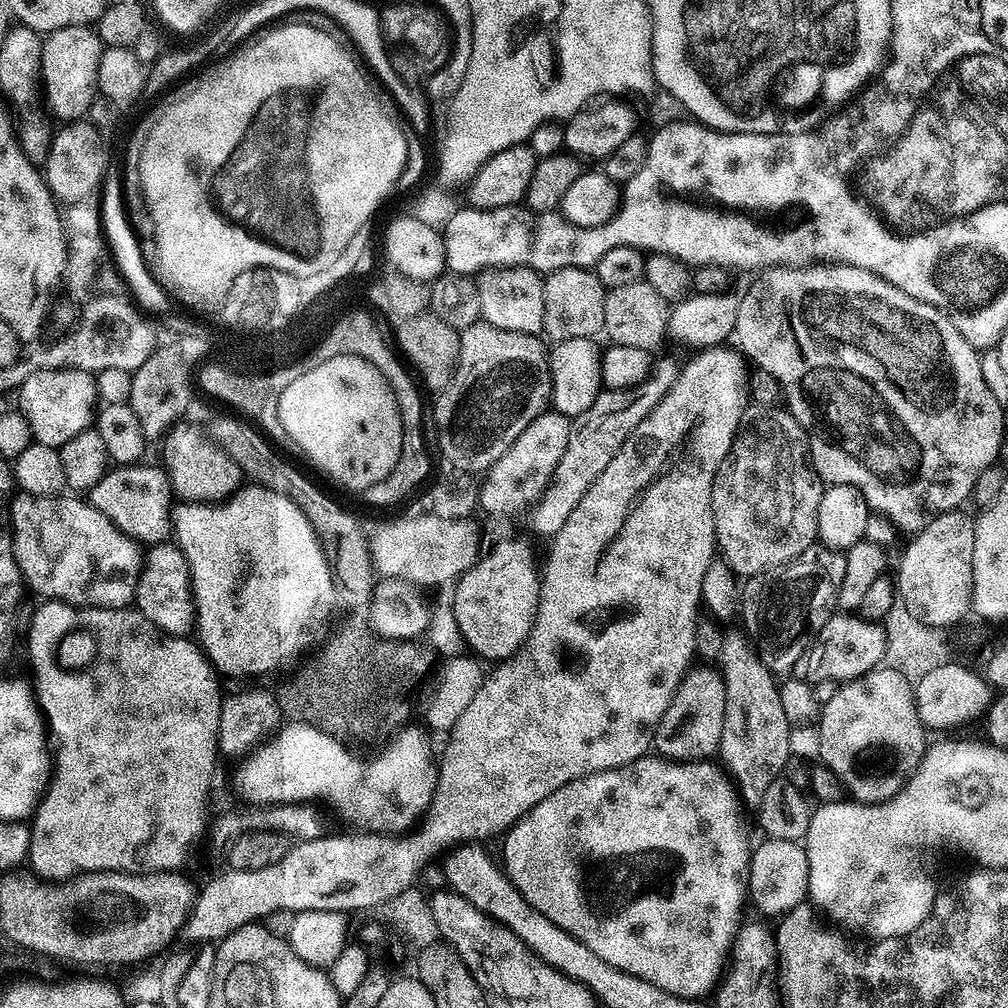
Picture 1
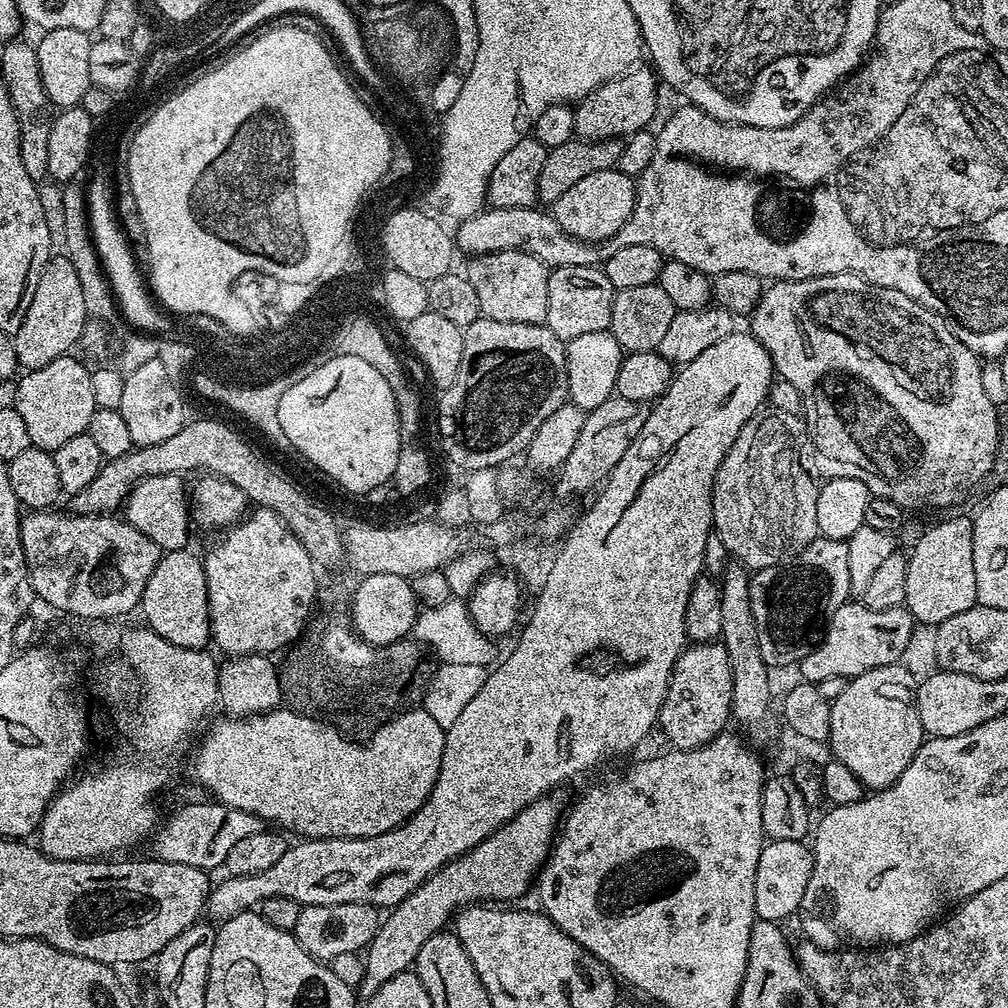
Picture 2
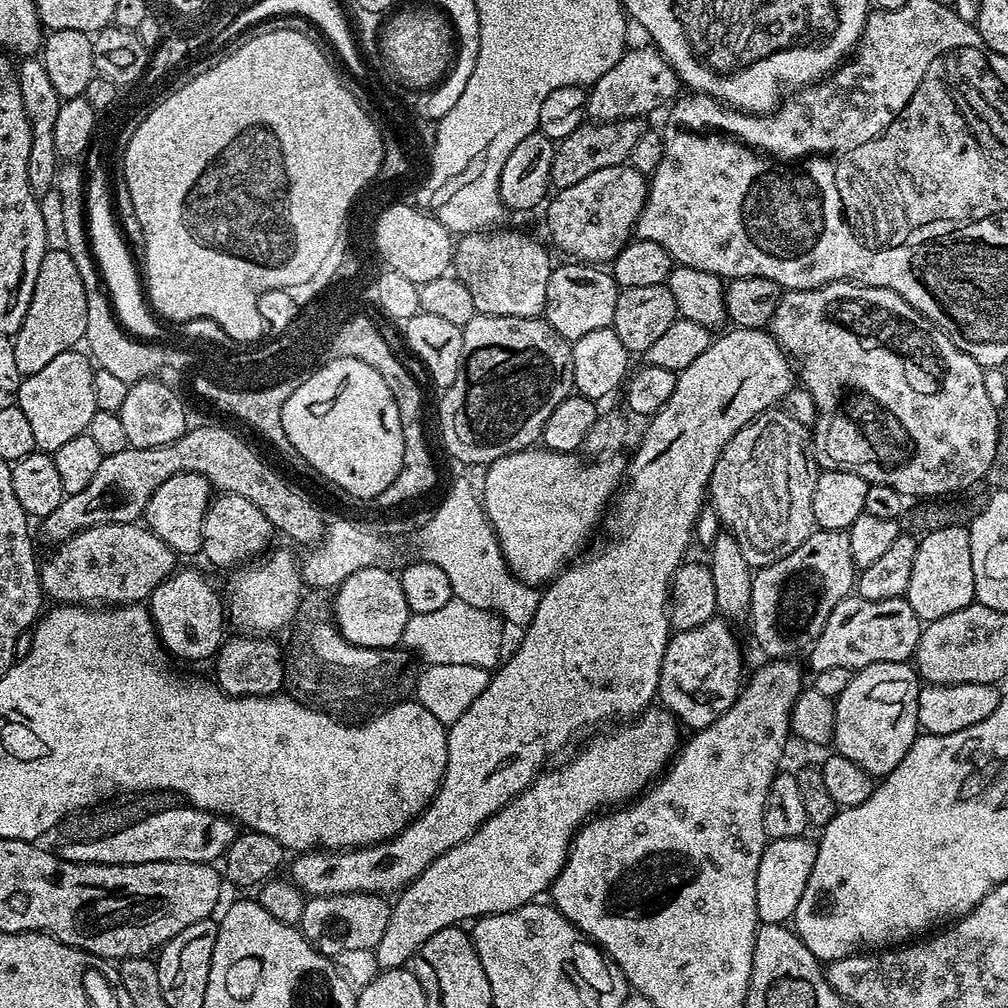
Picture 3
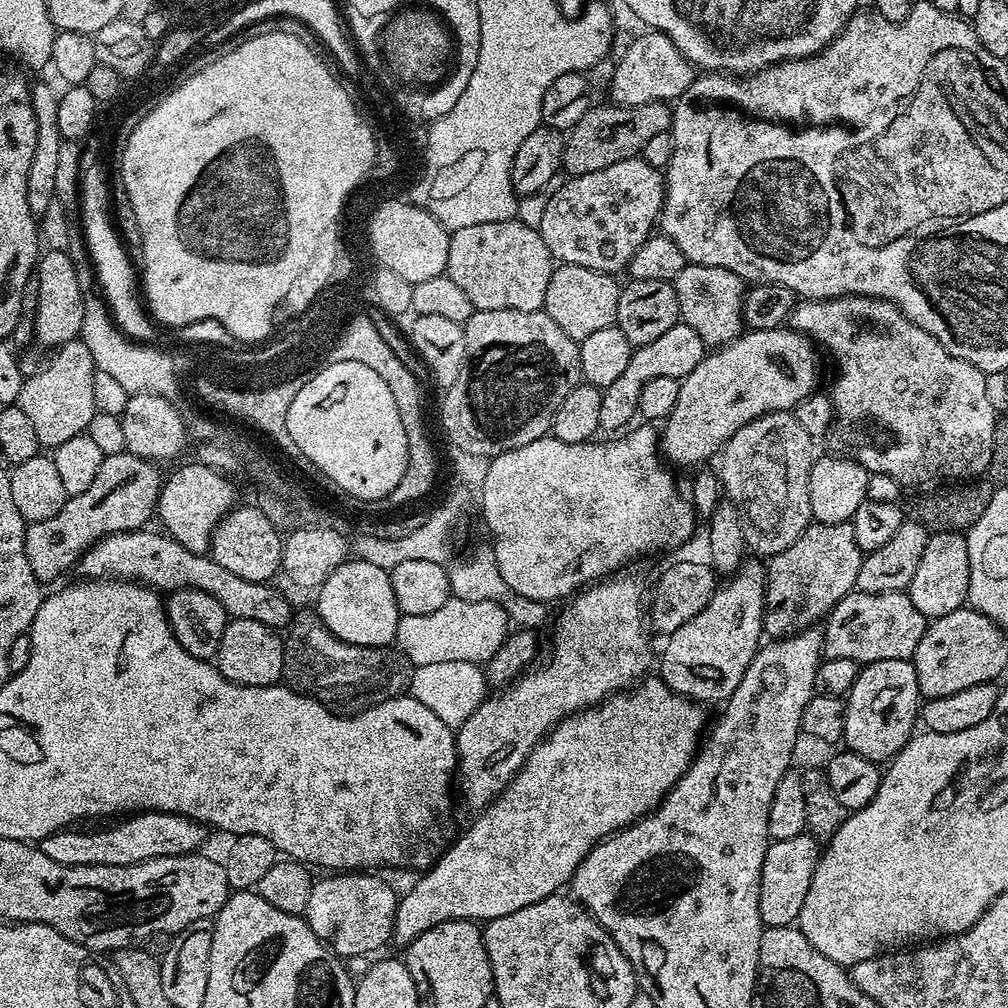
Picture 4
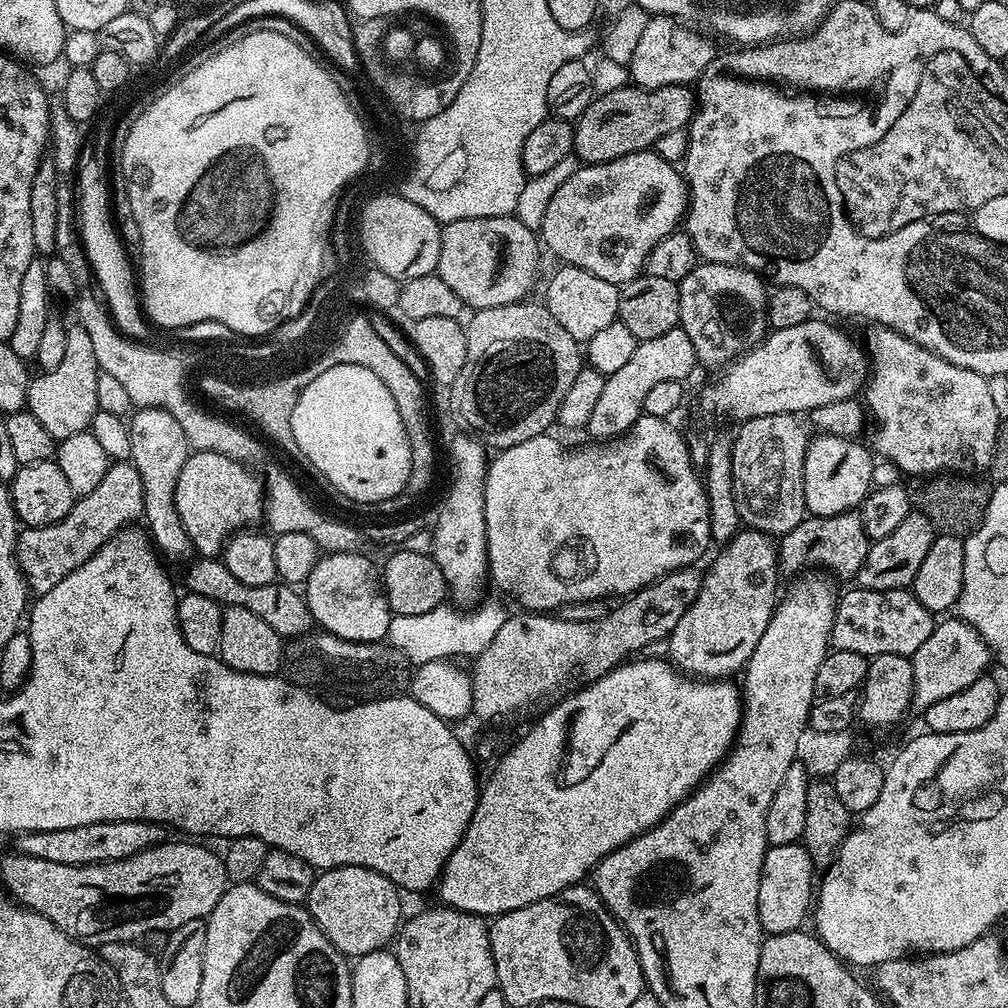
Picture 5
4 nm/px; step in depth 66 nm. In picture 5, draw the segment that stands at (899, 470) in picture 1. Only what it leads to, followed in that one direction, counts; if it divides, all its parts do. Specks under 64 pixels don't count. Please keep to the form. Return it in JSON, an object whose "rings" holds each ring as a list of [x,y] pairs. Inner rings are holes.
{"rings":[[[872,324],[869,329],[866,355],[870,361],[870,375],[862,389],[862,400],[866,405],[866,412],[871,423],[876,423],[876,429],[872,432],[873,445],[871,444],[875,455],[885,460],[893,460],[900,467],[901,473],[908,475],[909,472],[912,476],[920,476],[919,478],[927,477],[929,474],[976,474],[979,473],[976,472],[979,468],[987,469],[992,463],[996,435],[1002,423],[998,410],[994,410],[994,398],[990,395],[988,377],[978,374],[974,370],[966,370],[962,366],[954,366],[950,362],[946,362],[946,358],[942,358],[931,348],[923,348],[918,342],[906,338],[902,333],[895,332],[892,328],[887,328],[885,324]]]}

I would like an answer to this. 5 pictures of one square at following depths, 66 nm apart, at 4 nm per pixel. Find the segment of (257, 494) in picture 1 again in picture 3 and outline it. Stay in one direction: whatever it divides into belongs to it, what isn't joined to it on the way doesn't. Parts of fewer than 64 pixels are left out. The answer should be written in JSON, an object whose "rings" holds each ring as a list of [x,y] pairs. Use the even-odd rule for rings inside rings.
{"rings":[[[280,548],[269,551],[263,558],[255,561],[256,568],[244,568],[248,566],[240,566],[235,569],[236,572],[232,576],[232,597],[226,600],[226,616],[230,621],[233,629],[239,630],[244,634],[276,634],[279,628],[287,629],[300,605],[302,595],[302,581],[300,578],[300,565],[297,557],[292,557],[286,549]]]}

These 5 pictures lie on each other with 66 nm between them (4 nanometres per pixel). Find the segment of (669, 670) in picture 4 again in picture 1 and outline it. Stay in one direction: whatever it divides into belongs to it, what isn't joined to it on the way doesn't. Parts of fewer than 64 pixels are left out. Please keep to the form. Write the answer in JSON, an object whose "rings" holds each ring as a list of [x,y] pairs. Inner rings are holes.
{"rings":[[[696,668],[684,673],[676,693],[672,695],[666,714],[656,724],[654,748],[666,760],[691,762],[715,757],[720,751],[722,722],[726,714],[726,686],[719,671],[712,668]]]}

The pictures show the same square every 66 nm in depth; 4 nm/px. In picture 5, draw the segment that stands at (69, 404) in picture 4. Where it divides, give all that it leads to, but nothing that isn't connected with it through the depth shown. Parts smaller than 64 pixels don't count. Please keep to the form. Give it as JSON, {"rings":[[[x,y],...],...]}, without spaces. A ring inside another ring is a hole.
{"rings":[[[79,322],[67,325],[66,351],[62,353],[62,362],[52,364],[49,369],[49,372],[44,372],[41,376],[33,375],[29,379],[27,411],[32,412],[34,418],[38,418],[38,422],[46,428],[46,434],[50,434],[56,442],[70,438],[70,434],[89,431],[94,414],[98,411],[97,383],[100,367],[98,358],[94,358],[94,346],[90,343],[90,334],[86,334],[86,330]]]}

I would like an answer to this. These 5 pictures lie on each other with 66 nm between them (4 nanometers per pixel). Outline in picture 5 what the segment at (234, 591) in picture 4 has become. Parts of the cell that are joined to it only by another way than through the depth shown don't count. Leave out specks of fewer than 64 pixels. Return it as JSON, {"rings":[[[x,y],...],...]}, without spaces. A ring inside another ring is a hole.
{"rings":[[[196,558],[188,566],[184,572],[183,586],[187,591],[219,600],[224,606],[242,606],[253,614],[258,614],[258,618],[262,618],[262,622],[266,622],[266,626],[270,626],[270,630],[277,632],[281,638],[307,636],[313,631],[314,621],[308,610],[308,601],[293,585],[277,582],[266,586],[246,586],[238,582],[238,578],[230,574],[230,570],[226,570],[223,559],[220,558]]]}

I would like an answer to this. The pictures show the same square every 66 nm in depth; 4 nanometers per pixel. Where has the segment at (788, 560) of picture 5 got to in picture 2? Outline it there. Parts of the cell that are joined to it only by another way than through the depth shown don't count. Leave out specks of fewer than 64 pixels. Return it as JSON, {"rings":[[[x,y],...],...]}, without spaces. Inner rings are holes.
{"rings":[[[819,535],[814,542],[810,542],[810,546],[803,548],[787,563],[755,569],[750,576],[750,610],[754,614],[754,626],[758,630],[758,650],[762,650],[762,662],[766,662],[772,670],[784,668],[787,664],[799,665],[800,659],[811,652],[821,639],[822,629],[834,610],[849,603],[852,595],[848,546],[842,540]]]}

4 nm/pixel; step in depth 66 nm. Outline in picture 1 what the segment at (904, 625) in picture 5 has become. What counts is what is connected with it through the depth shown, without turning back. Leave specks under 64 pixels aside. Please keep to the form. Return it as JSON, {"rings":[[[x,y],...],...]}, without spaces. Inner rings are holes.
{"rings":[[[833,614],[822,626],[812,645],[808,647],[796,664],[795,679],[814,685],[818,682],[834,680],[847,682],[865,676],[873,668],[885,663],[884,654],[887,650],[887,634],[885,625],[874,620],[863,620],[858,614]]]}

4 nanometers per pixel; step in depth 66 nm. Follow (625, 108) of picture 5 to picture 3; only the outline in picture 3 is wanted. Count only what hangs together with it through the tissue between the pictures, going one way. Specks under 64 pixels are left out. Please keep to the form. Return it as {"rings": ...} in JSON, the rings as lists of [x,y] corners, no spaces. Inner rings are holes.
{"rings":[[[643,119],[606,120],[603,122],[585,122],[574,130],[565,140],[556,144],[554,166],[550,166],[551,187],[559,190],[566,186],[575,186],[586,178],[586,174],[594,174],[594,170],[606,170],[606,166],[618,166],[631,157],[634,142],[642,138],[646,130]]]}

